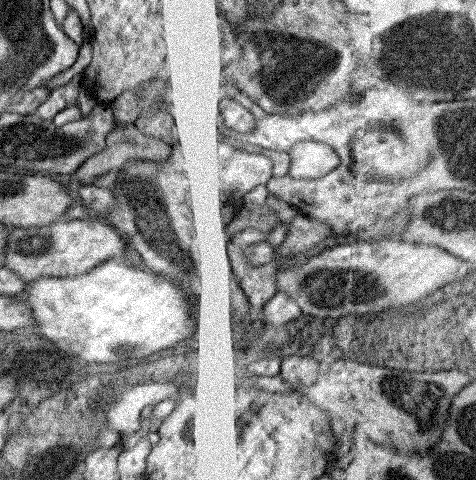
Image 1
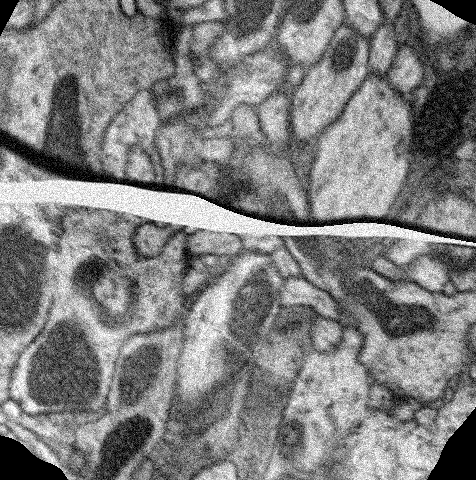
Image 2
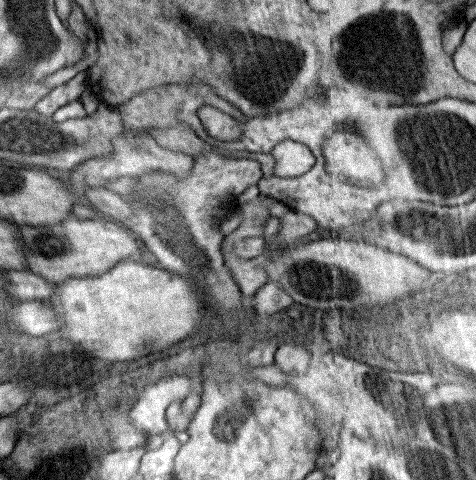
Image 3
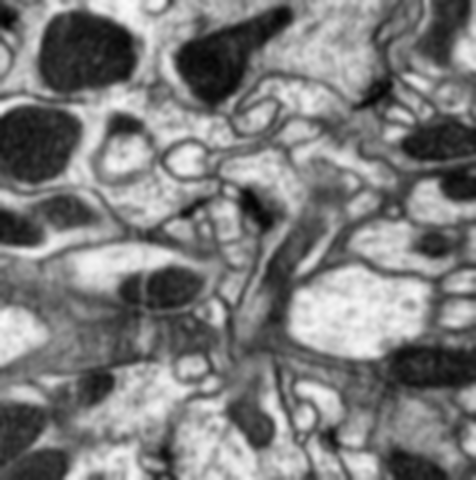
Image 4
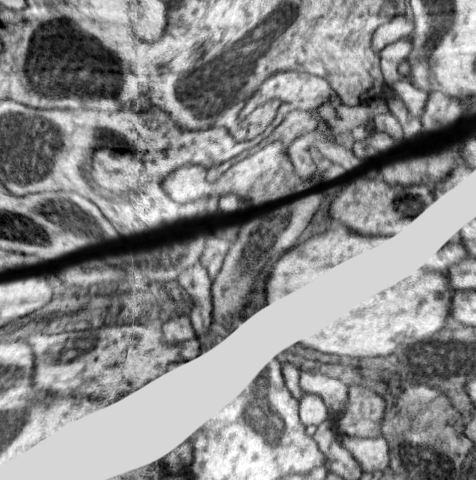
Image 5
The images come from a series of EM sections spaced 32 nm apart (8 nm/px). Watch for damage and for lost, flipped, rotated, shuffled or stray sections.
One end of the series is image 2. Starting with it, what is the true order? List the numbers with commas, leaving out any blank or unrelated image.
2, 5, 4, 3, 1

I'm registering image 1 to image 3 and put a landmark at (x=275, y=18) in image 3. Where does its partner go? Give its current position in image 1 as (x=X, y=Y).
(x=303, y=18)

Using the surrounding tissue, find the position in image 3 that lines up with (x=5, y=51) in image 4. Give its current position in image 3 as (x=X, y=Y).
(x=459, y=51)

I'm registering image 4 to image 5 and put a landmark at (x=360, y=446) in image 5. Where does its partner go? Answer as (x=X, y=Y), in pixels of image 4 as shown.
(x=353, y=458)

